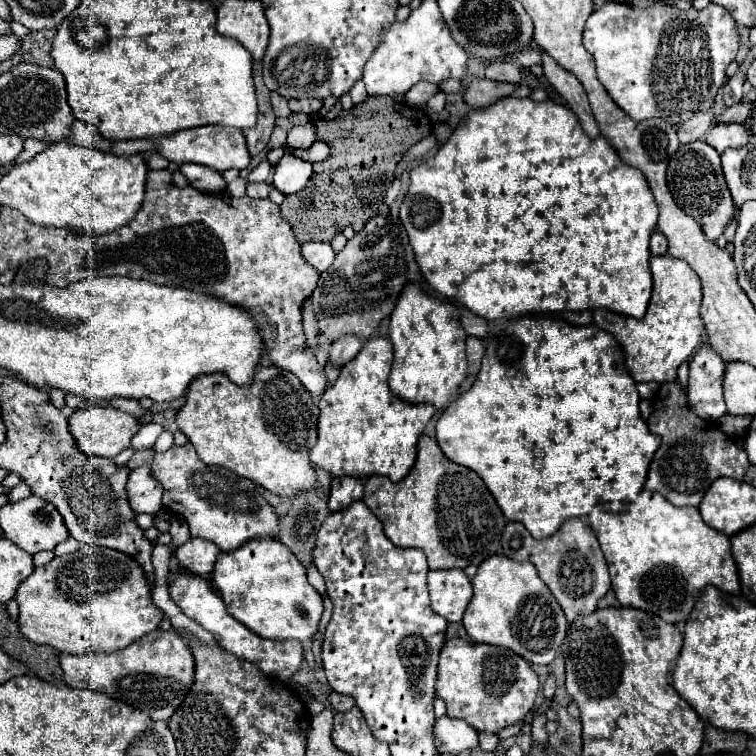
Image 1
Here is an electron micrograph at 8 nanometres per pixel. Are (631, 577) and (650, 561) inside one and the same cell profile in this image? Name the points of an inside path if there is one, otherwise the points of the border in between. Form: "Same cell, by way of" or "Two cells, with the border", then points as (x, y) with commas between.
Same cell, by way of (640, 567)

